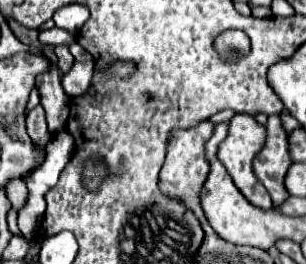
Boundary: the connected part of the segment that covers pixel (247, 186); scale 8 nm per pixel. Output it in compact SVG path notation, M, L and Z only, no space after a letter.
M237 114L233 120L231 120L231 128L229 128L229 136L227 140L219 146L219 160L225 164L227 172L231 174L235 186L241 190L241 194L255 206L259 208L271 208L273 202L271 202L271 196L269 192L263 188L263 184L259 184L255 172L253 172L253 158L259 154L259 148L265 144L265 126L259 124L255 120L255 116L251 114Z

